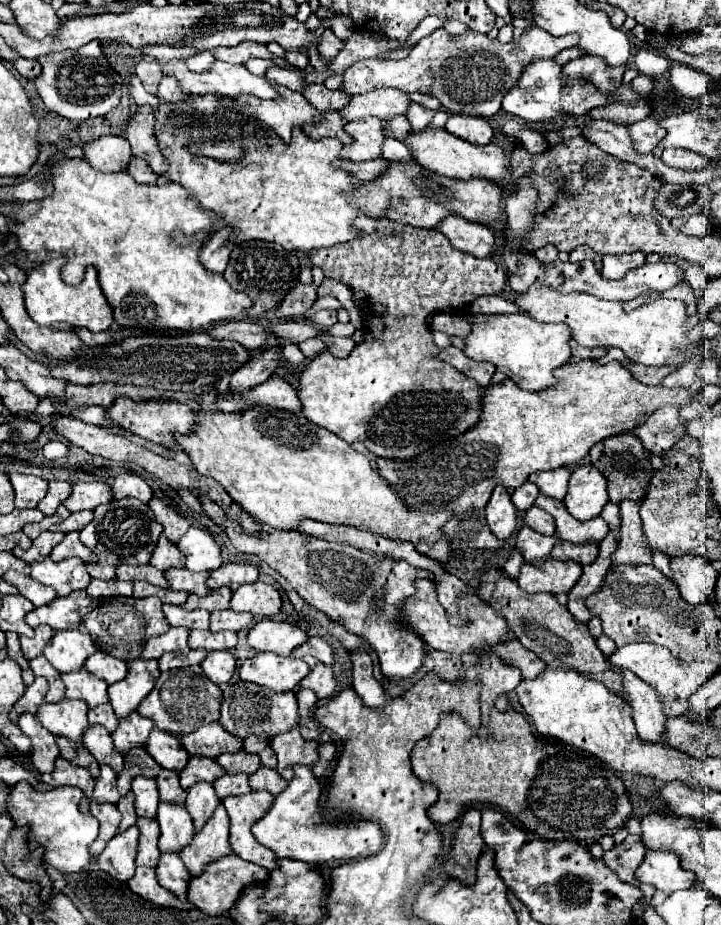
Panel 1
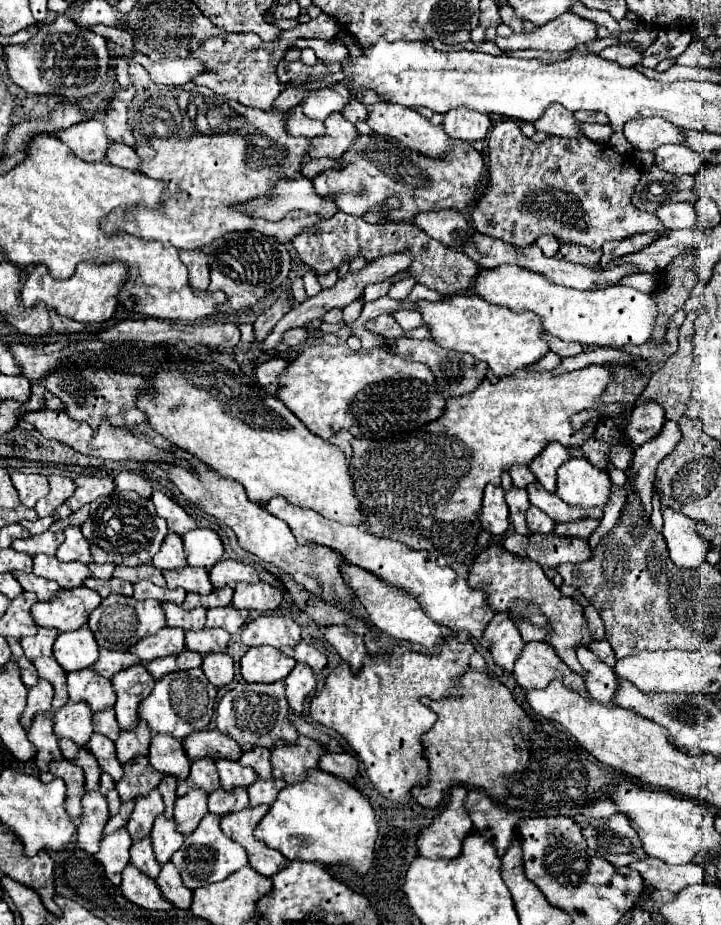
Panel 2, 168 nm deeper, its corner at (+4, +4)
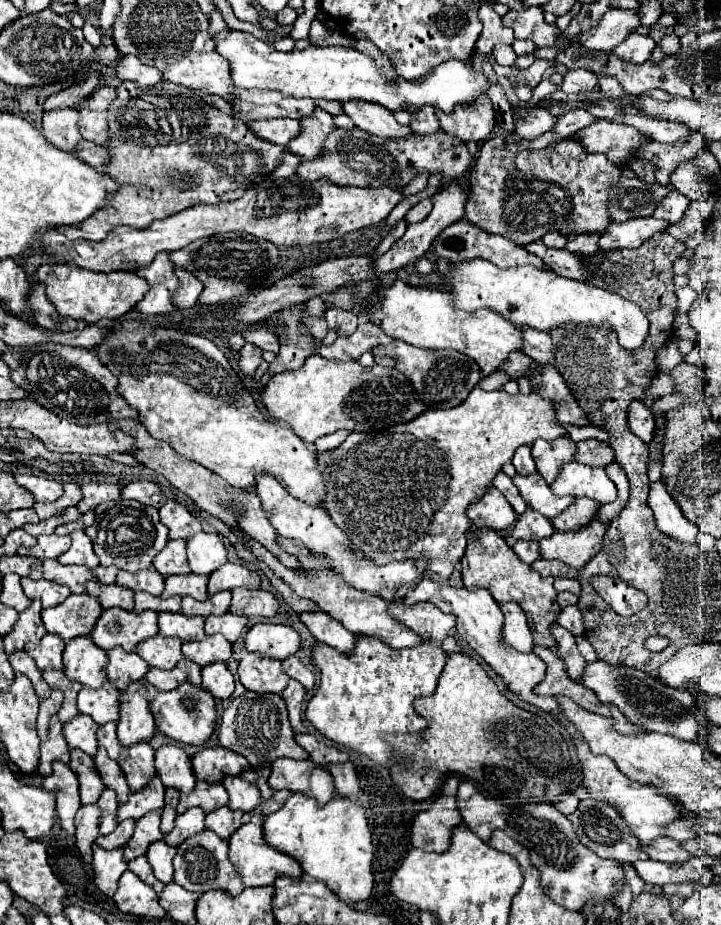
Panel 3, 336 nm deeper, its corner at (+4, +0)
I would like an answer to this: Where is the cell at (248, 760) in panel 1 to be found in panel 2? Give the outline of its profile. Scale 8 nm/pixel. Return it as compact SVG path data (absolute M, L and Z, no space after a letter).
M218 760L218 774L220 774L220 786L226 788L228 792L234 788L248 788L258 780L256 772L252 768L242 766L240 762L232 760Z

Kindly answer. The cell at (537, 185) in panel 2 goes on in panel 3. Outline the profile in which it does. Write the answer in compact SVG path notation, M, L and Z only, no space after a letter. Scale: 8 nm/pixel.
M488 138L470 170L470 198L464 218L488 234L510 238L518 246L536 242L546 232L602 234L612 224L608 194L620 178L620 166L602 154L586 154L578 140L512 154L504 138Z

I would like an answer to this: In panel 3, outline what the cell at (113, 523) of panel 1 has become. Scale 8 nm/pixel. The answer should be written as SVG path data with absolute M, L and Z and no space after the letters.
M120 498L110 504L100 504L100 508L94 510L94 514L96 514L94 524L84 532L94 544L94 552L100 558L100 566L114 564L120 570L128 570L128 572L152 568L152 560L168 542L166 526L160 522L156 508Z

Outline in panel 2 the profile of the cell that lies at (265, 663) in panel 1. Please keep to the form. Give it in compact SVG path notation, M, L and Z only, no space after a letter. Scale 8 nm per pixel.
M272 646L250 648L240 660L240 672L246 682L278 682L296 666L294 658L284 656Z

